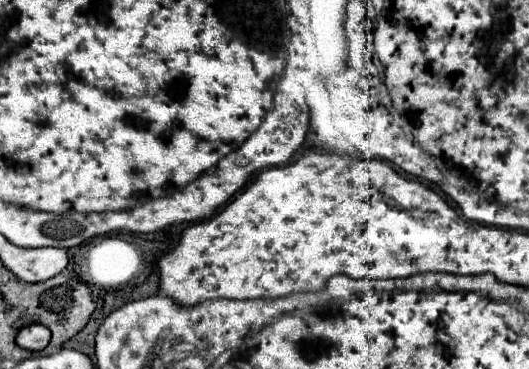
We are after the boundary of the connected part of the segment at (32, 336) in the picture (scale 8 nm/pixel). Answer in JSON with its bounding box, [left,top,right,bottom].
[16,324,50,352]

